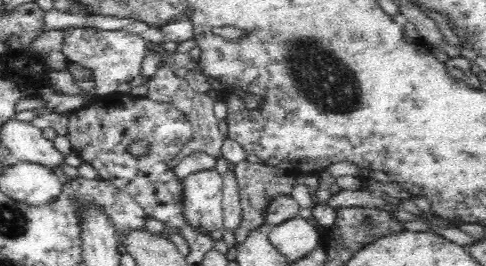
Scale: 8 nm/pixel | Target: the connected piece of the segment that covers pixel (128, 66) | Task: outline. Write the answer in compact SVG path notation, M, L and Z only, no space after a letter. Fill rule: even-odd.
M84 29L66 31L62 53L68 63L76 63L93 72L97 96L110 96L122 83L130 82L142 71L144 57L148 54L146 41L137 34L121 31L86 32Z

